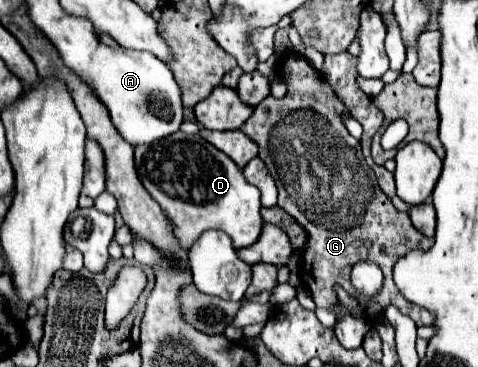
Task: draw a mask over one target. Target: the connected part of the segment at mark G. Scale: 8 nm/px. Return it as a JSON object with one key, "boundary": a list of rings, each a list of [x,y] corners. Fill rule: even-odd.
{"boundary":[[[292,53],[292,55],[284,57],[282,67],[280,67],[280,75],[288,83],[286,95],[282,99],[276,99],[276,97],[268,95],[254,109],[254,115],[248,119],[248,123],[244,123],[244,127],[240,127],[240,129],[260,145],[260,155],[258,157],[264,159],[264,163],[268,165],[274,181],[276,181],[276,187],[278,187],[278,207],[282,207],[286,213],[290,213],[308,233],[308,243],[306,243],[306,251],[304,251],[304,269],[306,269],[308,275],[302,275],[304,287],[310,291],[314,303],[318,307],[324,307],[324,309],[336,309],[338,307],[338,297],[334,293],[336,283],[342,285],[348,291],[348,295],[358,299],[358,303],[360,303],[358,307],[348,309],[348,311],[336,311],[336,319],[340,319],[344,315],[354,315],[354,317],[366,319],[366,321],[374,321],[374,319],[384,315],[384,307],[394,305],[404,315],[408,315],[416,325],[432,325],[432,315],[428,311],[408,303],[400,295],[400,291],[396,291],[396,287],[392,283],[392,265],[396,263],[398,255],[402,255],[410,249],[430,249],[434,239],[424,237],[420,231],[416,231],[408,213],[398,211],[392,205],[390,197],[378,187],[374,171],[364,161],[360,141],[354,139],[344,125],[344,119],[350,117],[350,111],[334,95],[334,91],[326,83],[326,79],[298,53]],[[320,123],[324,127],[324,143],[316,145],[314,133],[320,133]],[[362,259],[376,261],[380,265],[382,273],[384,273],[382,289],[374,297],[368,297],[368,299],[364,295],[356,297],[358,291],[350,283],[350,269],[352,269],[354,263],[358,263]]]}

